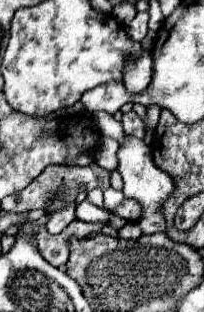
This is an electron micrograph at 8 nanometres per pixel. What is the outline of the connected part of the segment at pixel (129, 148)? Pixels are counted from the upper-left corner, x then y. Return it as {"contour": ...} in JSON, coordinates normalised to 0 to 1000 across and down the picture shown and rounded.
{"contour":[[[623,436],[613,455],[593,455],[593,474],[574,487],[574,506],[583,506],[574,545],[593,551],[603,583],[613,583],[603,622],[613,622],[613,635],[672,641],[691,654],[691,667],[701,667],[691,699],[672,705],[672,724],[701,737],[701,750],[809,744],[809,699],[799,699],[789,660],[858,615],[858,583],[838,583],[838,564],[809,558],[799,545],[779,545],[750,526],[750,506],[740,506],[740,487],[730,481],[740,474],[701,449],[652,442],[652,436]]]}

